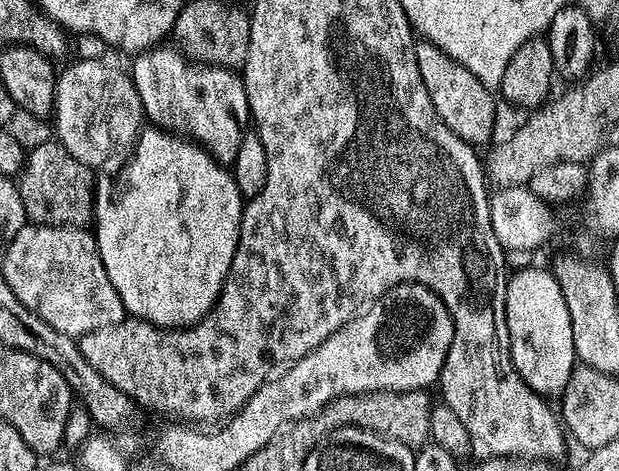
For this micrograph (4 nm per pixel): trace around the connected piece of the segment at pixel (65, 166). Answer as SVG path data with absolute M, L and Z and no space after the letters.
M58 141L40 142L33 150L29 149L24 160L24 168L18 175L20 206L28 213L27 221L38 226L91 227L94 222L92 174L93 167L82 164L82 160L74 160L74 156L70 156L70 152L66 152L66 148Z

